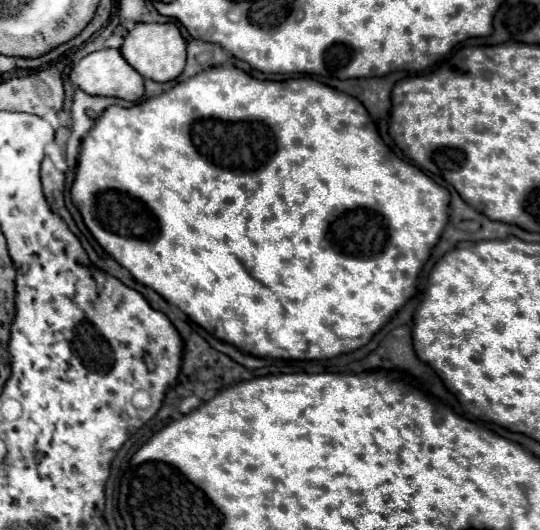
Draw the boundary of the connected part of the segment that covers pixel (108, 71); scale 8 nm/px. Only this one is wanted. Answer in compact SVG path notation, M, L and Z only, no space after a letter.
M96 50L92 54L88 54L86 58L82 58L78 64L72 66L70 72L70 80L84 90L86 94L92 96L116 96L128 102L136 102L144 96L144 78L140 74L136 74L136 70L132 70L132 66L128 66L128 62L124 62L124 56L120 54L120 50Z

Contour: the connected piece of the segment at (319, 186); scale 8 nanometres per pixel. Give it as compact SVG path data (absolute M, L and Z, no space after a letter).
M216 66L210 70L204 70L196 76L192 76L186 82L176 84L172 90L162 92L154 98L148 98L144 102L138 102L130 108L122 108L122 106L110 106L104 110L104 114L96 120L94 128L86 134L86 138L82 140L82 148L80 148L80 160L78 160L78 170L76 170L76 180L72 186L72 202L74 206L80 210L84 224L88 226L88 230L92 232L92 236L98 240L98 244L116 260L120 262L138 282L142 282L144 286L154 288L166 302L178 306L182 312L186 312L186 316L196 322L198 326L202 326L204 330L208 330L212 336L216 336L222 342L228 342L232 346L236 346L238 350L258 356L258 358L282 358L282 360L328 360L340 354L348 354L352 350L362 348L364 344L368 344L372 340L372 336L416 294L416 278L422 270L422 266L426 264L426 260L430 258L432 248L438 244L440 234L444 230L444 226L448 224L448 204L450 204L450 194L444 186L436 186L436 182L426 176L422 170L418 170L416 166L402 162L396 154L390 154L388 158L388 146L382 142L382 138L378 136L378 130L370 118L370 114L366 112L366 108L352 96L338 92L326 84L320 84L312 78L290 78L284 82L272 82L272 80L256 80L250 74L238 70L236 66Z

